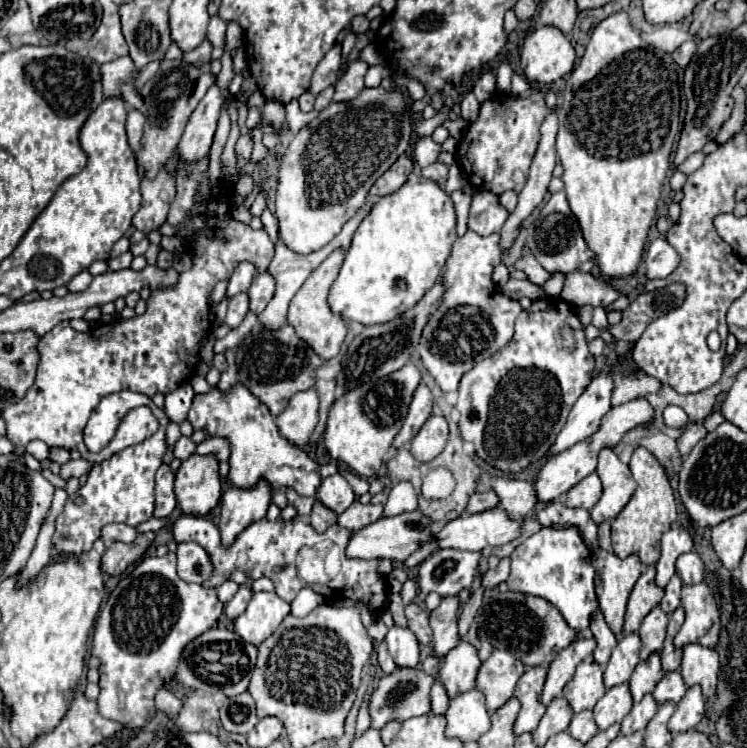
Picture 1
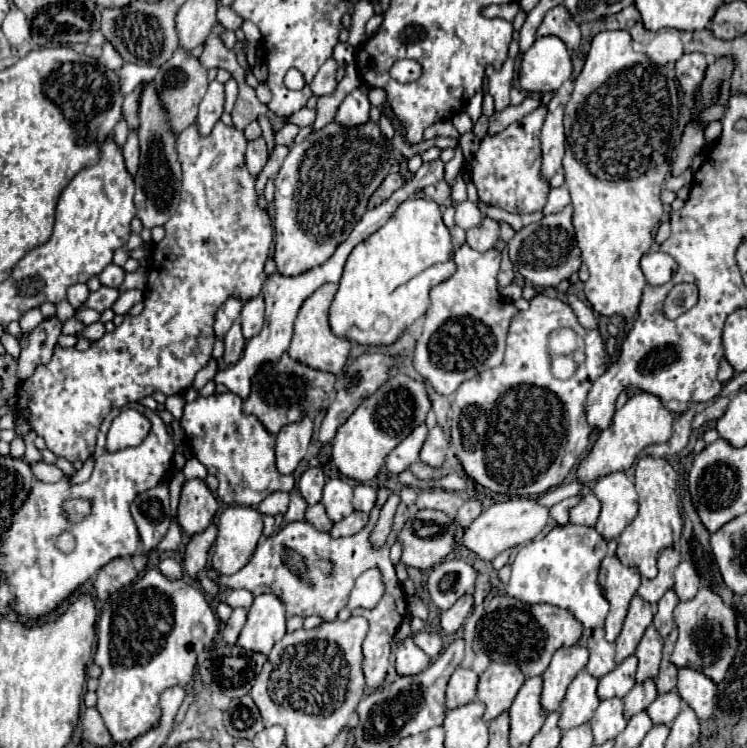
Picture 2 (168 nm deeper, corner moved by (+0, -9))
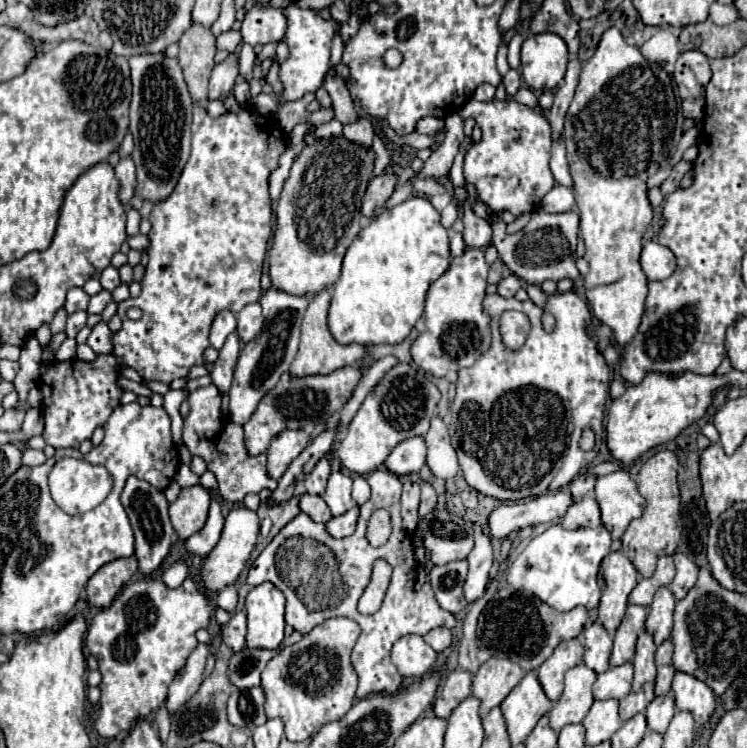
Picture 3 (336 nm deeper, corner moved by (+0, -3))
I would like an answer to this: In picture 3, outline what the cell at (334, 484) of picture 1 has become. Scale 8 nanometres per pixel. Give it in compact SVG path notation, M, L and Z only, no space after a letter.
M340 471L330 475L328 487L326 487L326 493L324 493L324 501L328 503L334 517L346 513L348 509L352 509L356 505L354 499L350 497L350 491L352 491L352 477L348 477Z

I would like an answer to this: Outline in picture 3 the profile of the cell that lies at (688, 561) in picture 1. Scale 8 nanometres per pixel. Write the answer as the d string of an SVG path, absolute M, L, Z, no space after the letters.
M682 553L674 555L674 563L676 563L676 577L668 587L676 599L682 599L694 587L696 577L698 577L698 567Z

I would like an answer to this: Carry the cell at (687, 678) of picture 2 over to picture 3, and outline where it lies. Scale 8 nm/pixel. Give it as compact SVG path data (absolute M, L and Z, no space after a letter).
M678 671L672 681L672 691L676 695L674 699L678 709L690 711L698 725L708 723L716 707L716 695L704 681Z

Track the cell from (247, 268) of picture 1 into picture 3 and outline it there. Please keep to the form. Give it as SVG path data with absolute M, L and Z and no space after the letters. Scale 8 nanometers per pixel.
M224 309L216 315L216 319L212 321L212 329L210 329L210 345L220 349L226 341L226 337L236 331L236 317L232 311Z

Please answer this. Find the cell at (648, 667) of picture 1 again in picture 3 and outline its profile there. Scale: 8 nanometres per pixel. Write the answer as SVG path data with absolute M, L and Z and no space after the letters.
M654 683L642 685L642 689L636 691L636 693L634 691L628 693L624 699L620 699L620 717L622 717L622 721L634 717L636 713L642 713L652 699L654 699Z

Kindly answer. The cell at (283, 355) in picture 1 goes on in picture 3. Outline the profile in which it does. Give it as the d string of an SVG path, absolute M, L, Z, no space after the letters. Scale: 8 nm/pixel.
M342 367L328 375L310 375L310 377L292 377L290 373L284 373L278 385L270 389L266 397L262 397L258 409L244 425L248 453L250 455L264 453L270 445L270 439L284 429L306 429L308 433L312 433L318 423L328 423L328 419L338 415L338 411L346 405L358 381L360 381L360 369L356 367Z

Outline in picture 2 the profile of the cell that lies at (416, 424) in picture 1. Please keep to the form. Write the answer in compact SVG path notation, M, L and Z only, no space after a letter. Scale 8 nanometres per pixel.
M426 425L422 427L416 427L396 449L392 449L392 453L386 457L386 469L392 473L392 475L398 475L402 471L406 471L412 463L418 461L418 453L424 445L424 439L426 439Z

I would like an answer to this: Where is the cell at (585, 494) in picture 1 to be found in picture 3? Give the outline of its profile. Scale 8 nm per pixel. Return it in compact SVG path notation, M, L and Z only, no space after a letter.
M582 497L580 501L572 503L562 519L562 527L576 529L576 527L598 527L600 521L600 507L594 497Z

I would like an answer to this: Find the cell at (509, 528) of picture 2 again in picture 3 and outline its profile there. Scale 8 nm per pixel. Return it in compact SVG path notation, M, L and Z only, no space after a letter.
M550 491L518 503L500 503L488 517L490 537L506 539L524 527L562 519L570 505L572 497L568 491Z

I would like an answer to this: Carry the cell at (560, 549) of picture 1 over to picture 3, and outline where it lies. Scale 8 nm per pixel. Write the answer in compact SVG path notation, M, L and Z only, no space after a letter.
M562 525L548 527L542 535L534 537L528 547L508 567L506 579L520 591L534 593L538 599L556 611L570 611L584 605L588 611L596 609L602 597L598 585L600 561L610 553L610 531L606 527L580 527L564 529Z

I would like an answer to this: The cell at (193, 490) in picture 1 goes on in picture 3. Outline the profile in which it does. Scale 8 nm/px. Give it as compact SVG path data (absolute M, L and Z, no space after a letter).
M202 485L184 487L178 499L170 505L170 521L180 539L198 533L208 519L210 493Z

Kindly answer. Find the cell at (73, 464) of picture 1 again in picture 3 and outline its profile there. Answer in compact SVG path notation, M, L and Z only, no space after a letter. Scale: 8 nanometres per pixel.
M26 449L26 451L24 451L24 455L22 455L22 463L24 463L24 465L28 465L28 467L36 467L36 465L46 463L46 455L44 455L44 451Z

